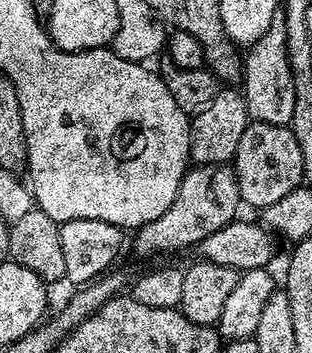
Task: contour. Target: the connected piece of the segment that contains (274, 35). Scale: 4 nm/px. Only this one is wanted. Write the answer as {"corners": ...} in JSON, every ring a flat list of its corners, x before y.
{"corners":[[283,22,272,23,270,29,266,29,266,33,262,33,262,37,258,37,258,41,251,44,247,51,243,56,242,94,248,106,249,120,266,125,278,125,279,127,289,126,294,117,294,81,292,80,292,70,286,53,286,29]]}

